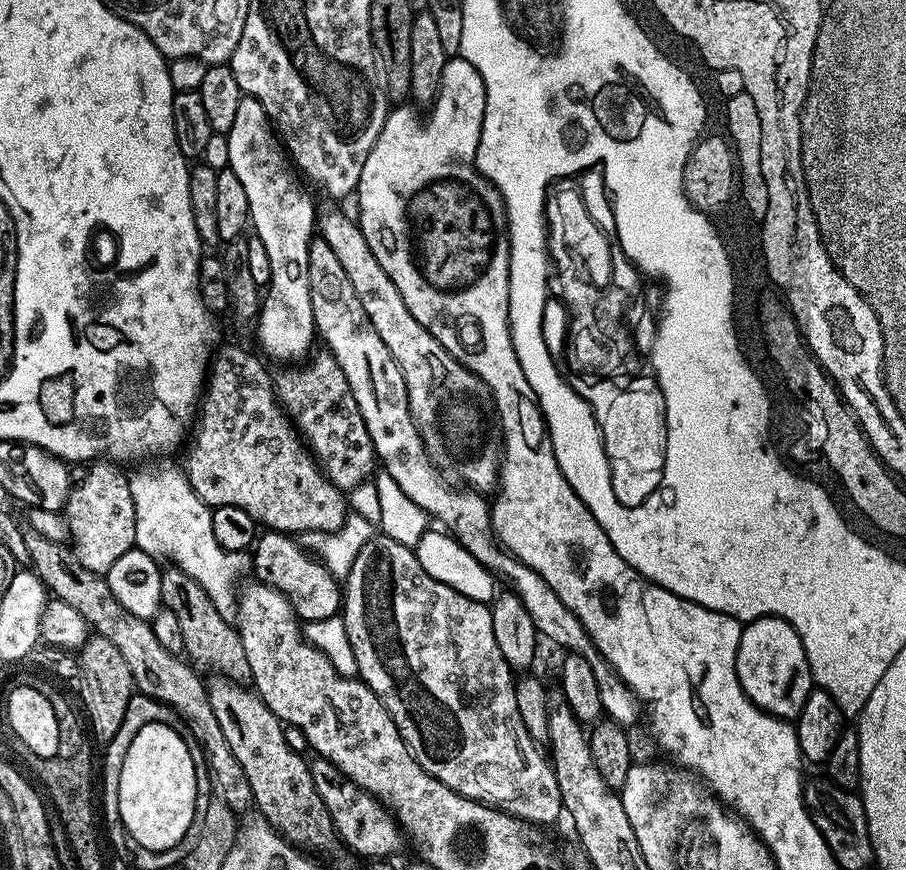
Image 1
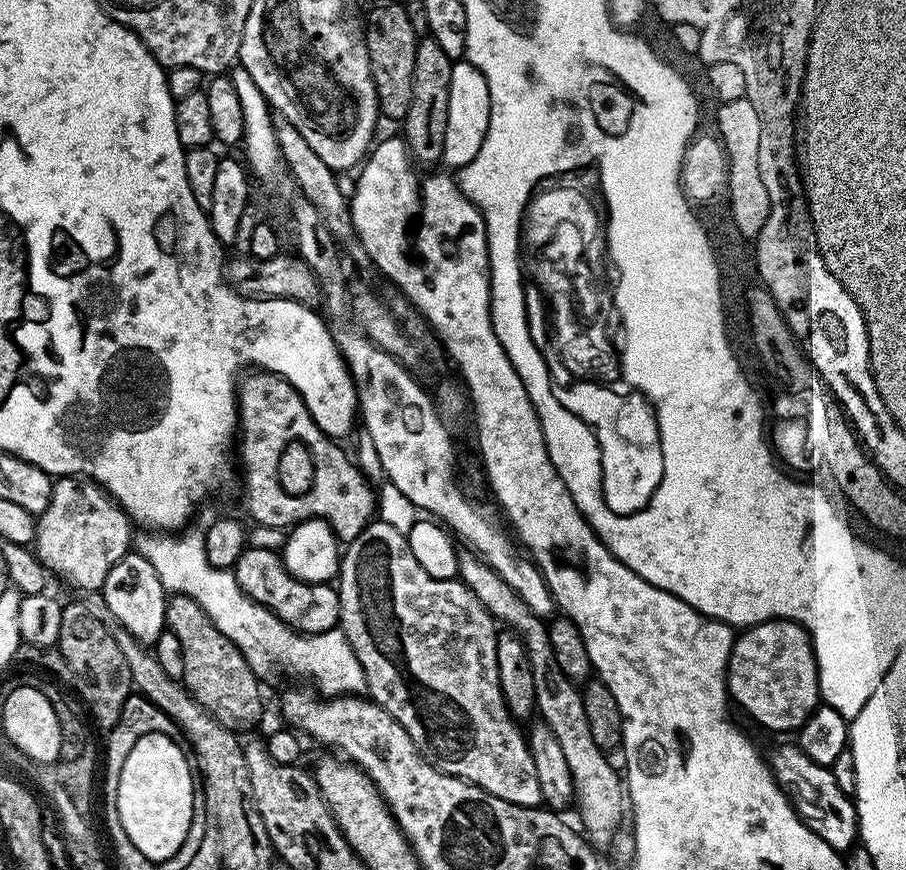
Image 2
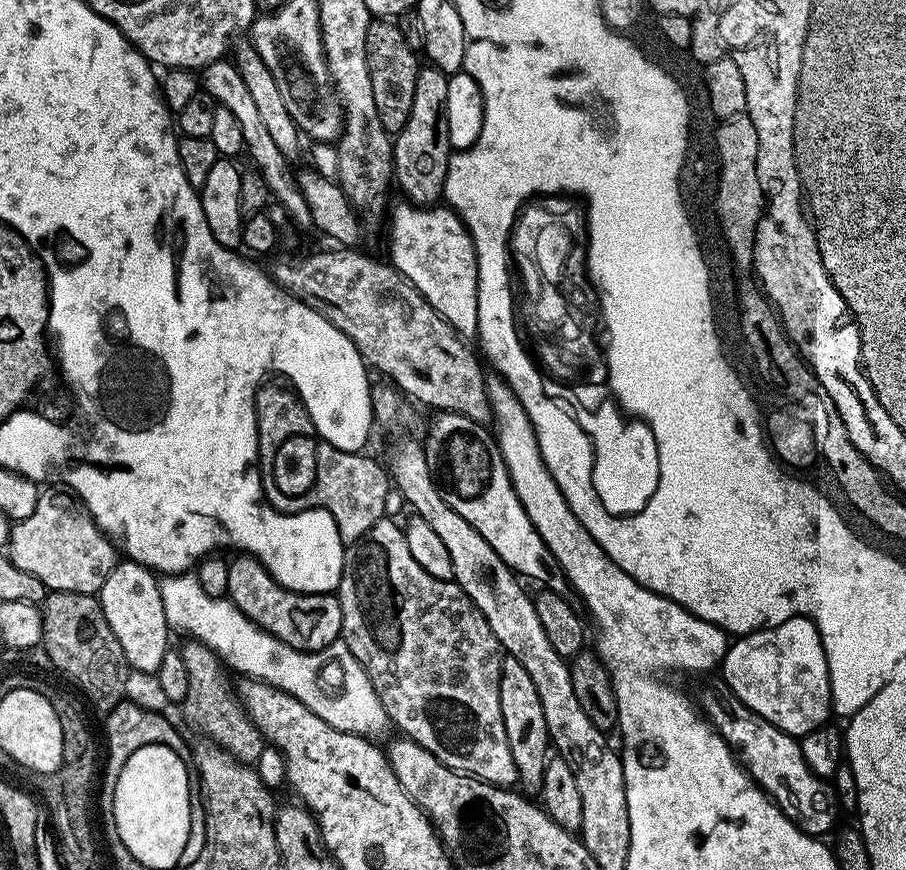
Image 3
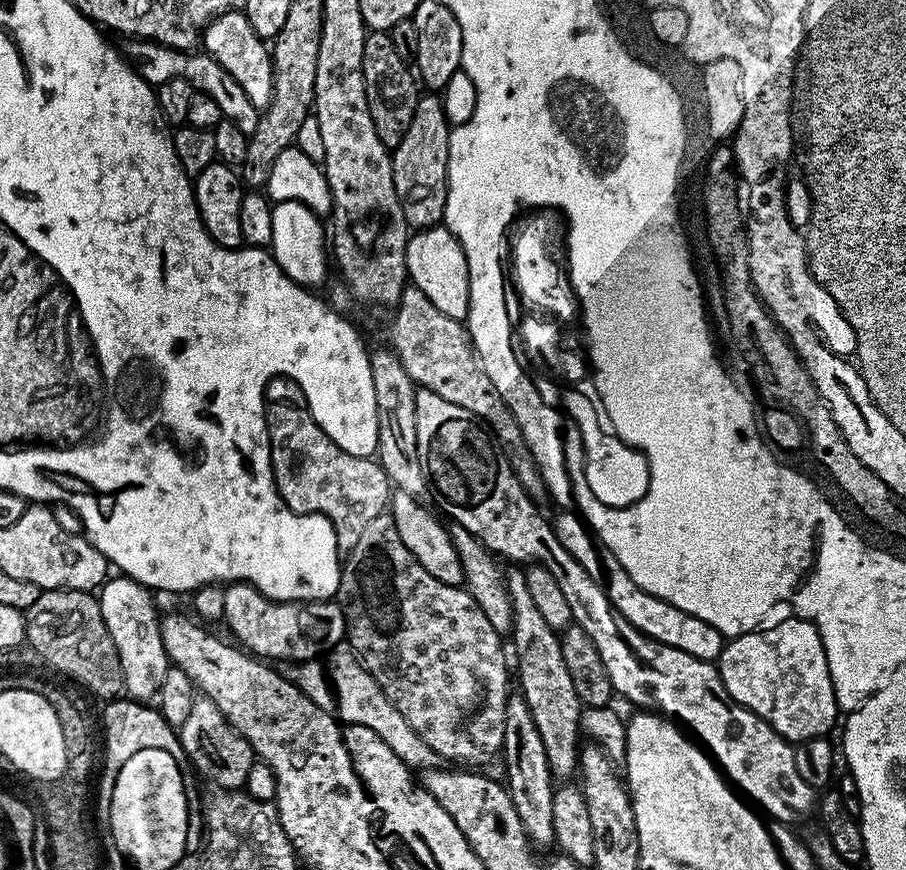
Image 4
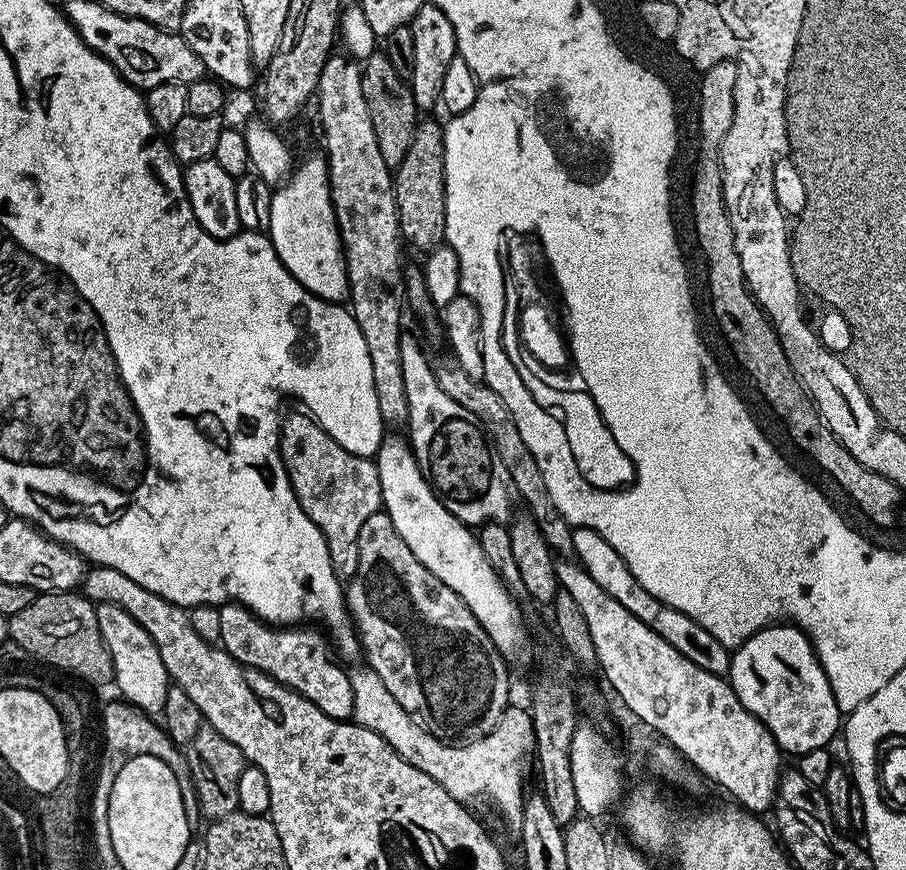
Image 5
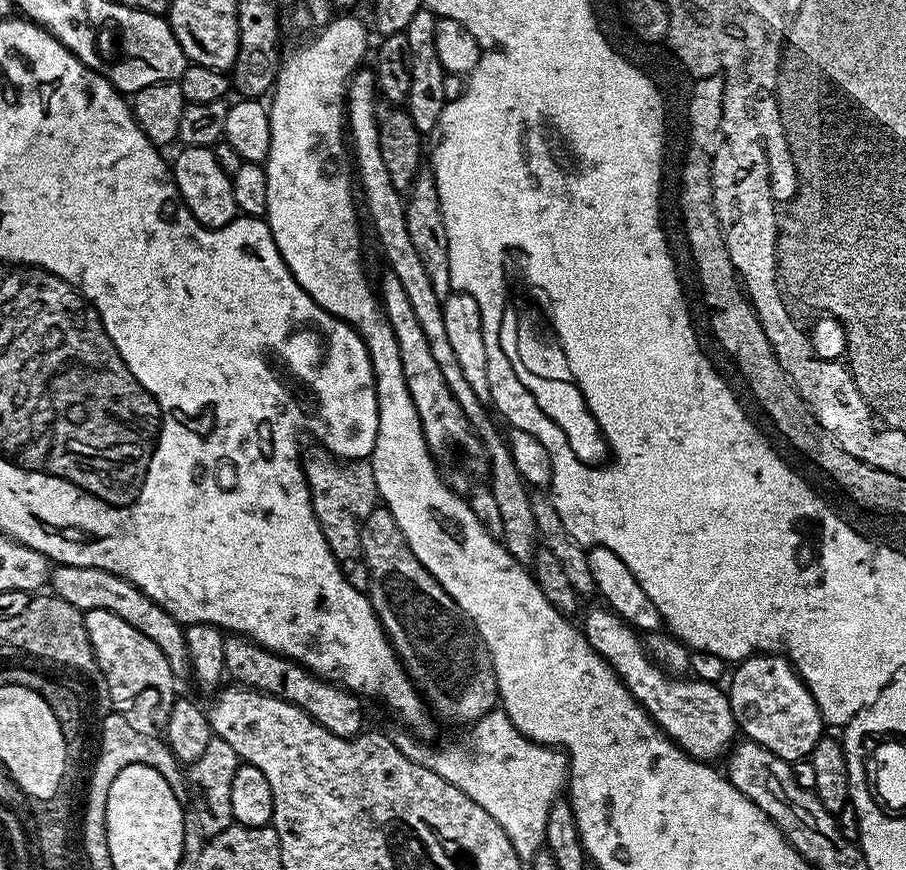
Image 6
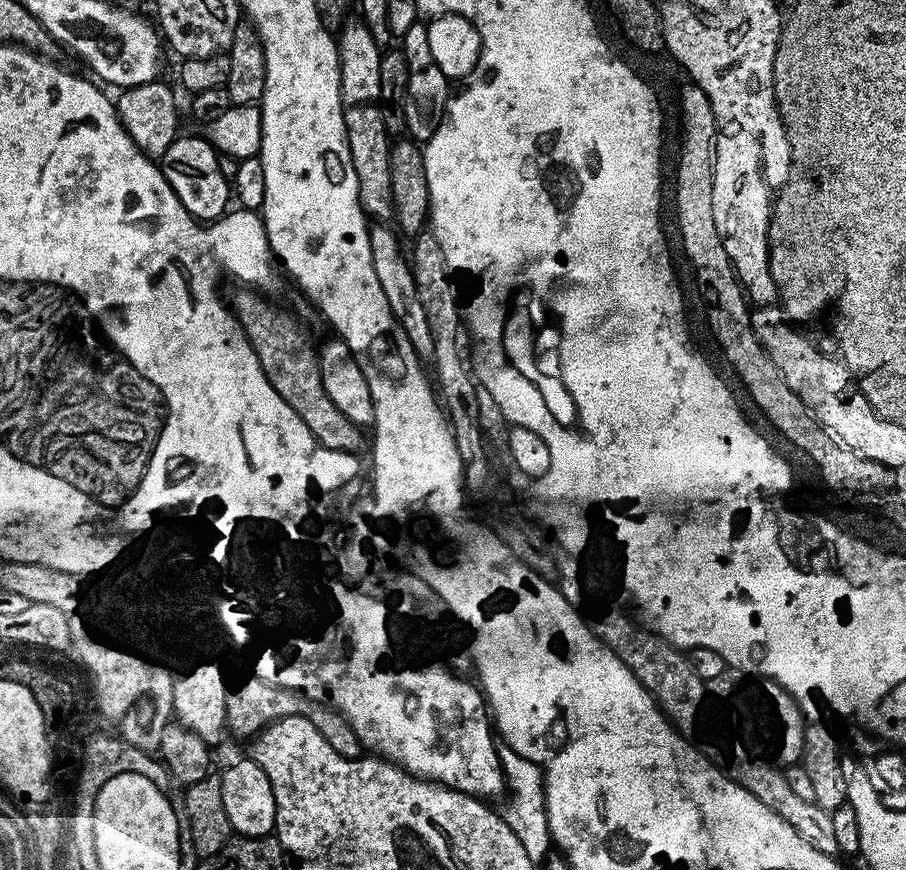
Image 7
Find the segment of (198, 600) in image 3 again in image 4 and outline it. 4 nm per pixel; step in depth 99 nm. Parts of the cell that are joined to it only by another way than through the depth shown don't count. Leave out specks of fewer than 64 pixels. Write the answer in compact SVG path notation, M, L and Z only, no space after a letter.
M337 647L327 657L327 660L328 676L332 679L333 686L336 687L336 700L332 697L332 688L328 685L327 674L320 672L321 661L319 659L293 663L289 667L292 669L287 669L286 675L317 706L329 710L334 709L335 715L343 723L366 726L366 730L374 730L374 734L378 734L378 738L382 738L382 742L386 742L386 746L390 746L390 750L394 750L394 754L398 754L398 758L407 768L427 770L437 767L441 763L442 757L434 750L430 750L430 746L426 746L426 742L422 742L420 733L416 732L414 726L410 726L407 718L392 705L390 698L386 698L386 694L382 694L378 682L374 682L372 675L365 670L363 664L347 647Z

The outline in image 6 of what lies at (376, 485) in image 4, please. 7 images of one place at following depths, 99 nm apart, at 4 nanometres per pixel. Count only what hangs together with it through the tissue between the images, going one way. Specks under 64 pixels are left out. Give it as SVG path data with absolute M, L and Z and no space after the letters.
M316 444L313 448L305 447L302 452L304 477L310 490L314 518L326 538L330 554L339 564L350 586L367 593L373 587L373 582L363 560L362 522L366 522L366 518L370 518L370 514L378 506L374 470L367 459L334 456L321 444Z

